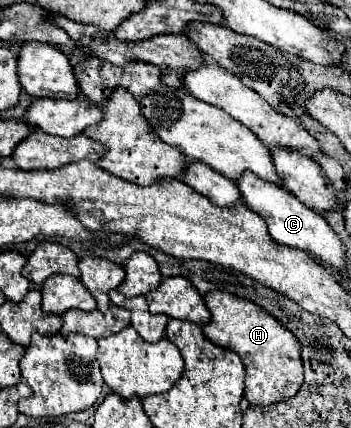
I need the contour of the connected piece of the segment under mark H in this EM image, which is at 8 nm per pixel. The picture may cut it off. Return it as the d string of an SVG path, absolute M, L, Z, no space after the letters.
M210 291L204 295L204 303L212 315L212 321L202 325L204 335L220 345L236 351L246 365L246 391L244 397L250 405L272 405L286 401L298 393L302 387L302 357L300 343L292 331L288 331L280 321L270 317L260 305L240 299L226 291Z

